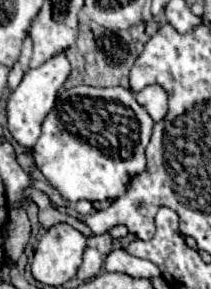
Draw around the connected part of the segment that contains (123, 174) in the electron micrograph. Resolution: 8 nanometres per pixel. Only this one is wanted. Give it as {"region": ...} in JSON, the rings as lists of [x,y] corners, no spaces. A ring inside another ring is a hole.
{"region":[[[77,86],[75,98],[59,98],[57,110],[45,118],[33,158],[65,200],[115,200],[127,192],[131,178],[145,170],[145,148],[153,126],[153,118],[137,104],[133,90]]]}

